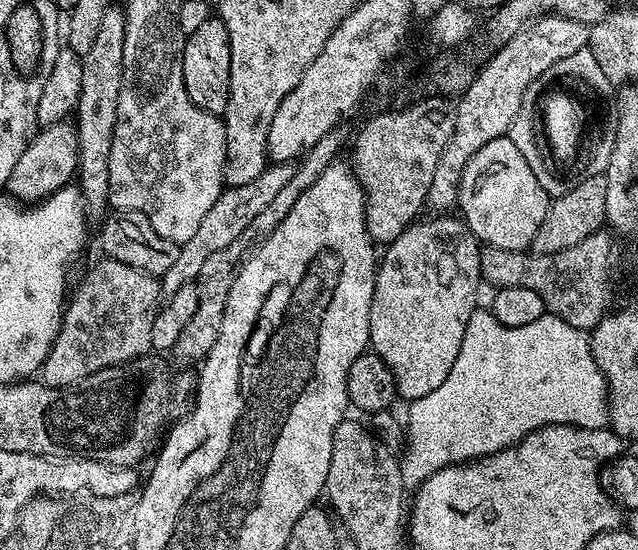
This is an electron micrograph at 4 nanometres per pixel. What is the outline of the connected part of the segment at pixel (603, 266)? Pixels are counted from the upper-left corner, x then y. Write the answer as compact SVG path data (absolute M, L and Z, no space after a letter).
M602 229L579 241L579 245L554 255L485 247L481 253L481 277L493 289L532 289L539 293L539 297L543 297L543 305L548 314L567 321L567 325L575 329L589 333L611 310L609 302L613 299L613 270L621 263L621 247L616 241L608 230Z

